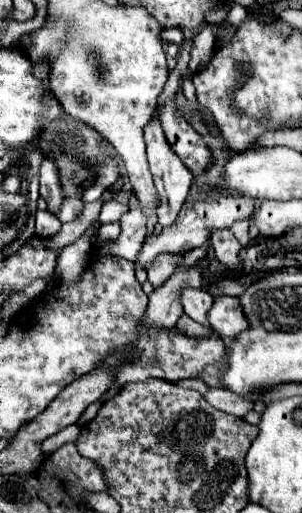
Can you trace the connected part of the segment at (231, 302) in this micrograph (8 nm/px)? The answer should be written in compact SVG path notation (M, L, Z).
M217 297L209 311L209 323L221 337L237 337L249 329L239 297Z

